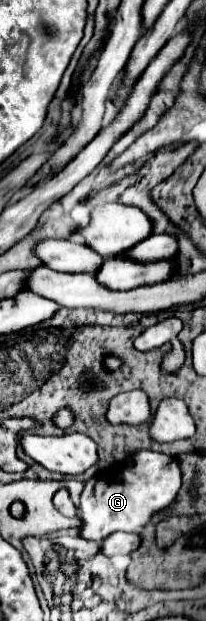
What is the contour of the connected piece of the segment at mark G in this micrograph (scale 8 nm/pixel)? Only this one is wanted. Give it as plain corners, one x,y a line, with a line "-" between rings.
139,450
127,456
127,462
113,474
99,478
93,476
85,482
79,516
81,516
81,536
85,540
101,542
113,532
139,532
155,512
167,508
181,488
181,470
175,458
151,450

